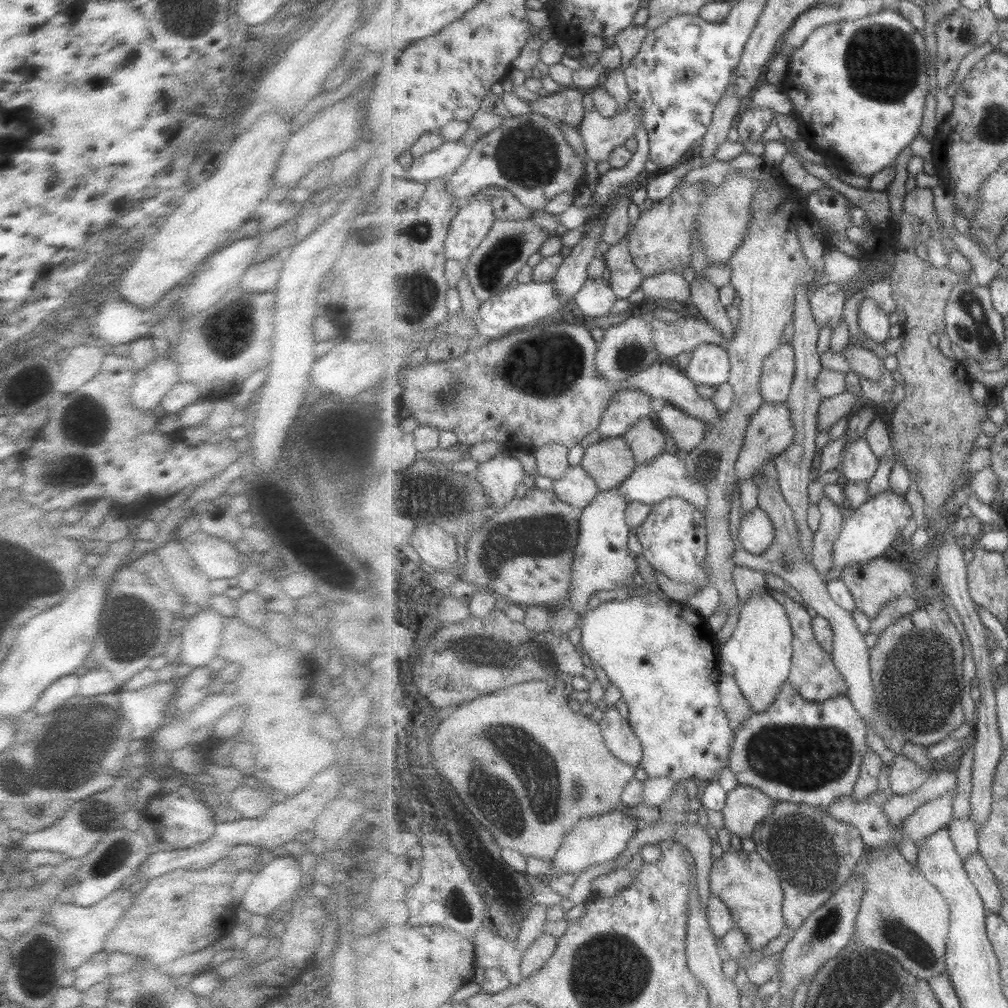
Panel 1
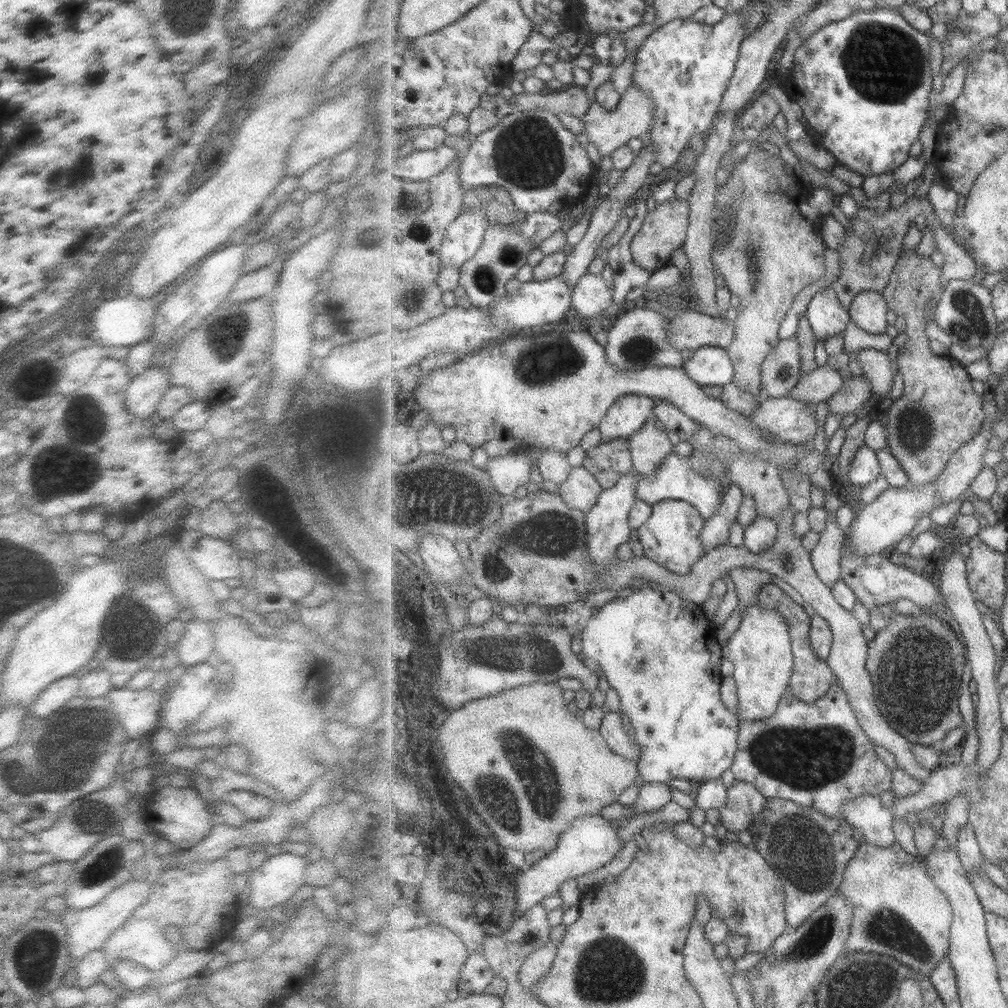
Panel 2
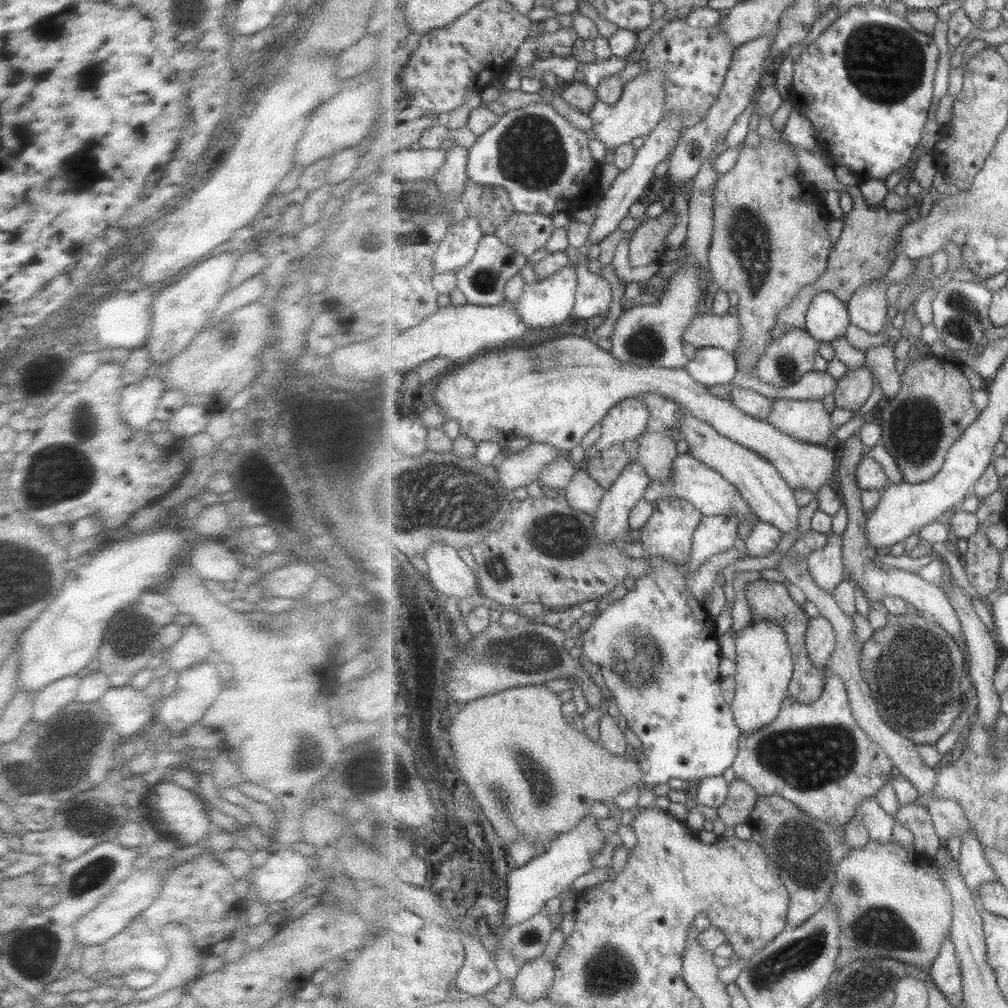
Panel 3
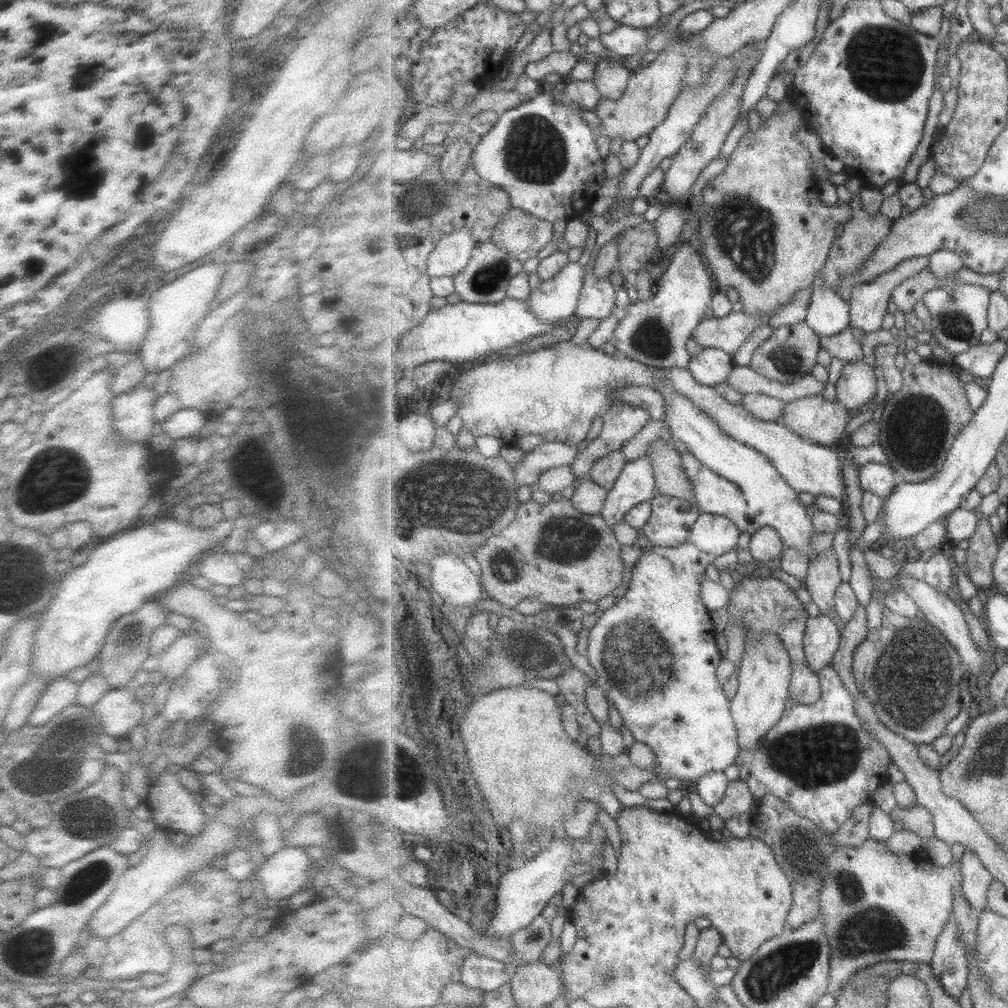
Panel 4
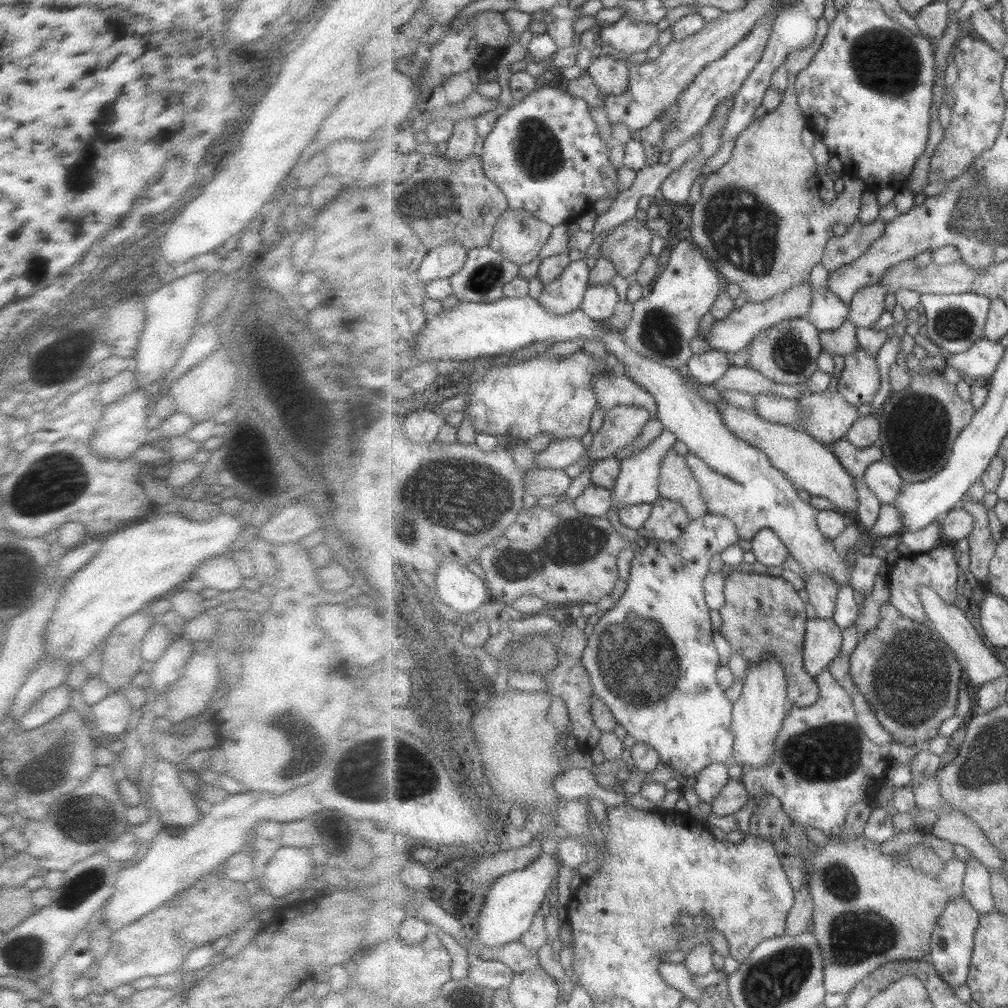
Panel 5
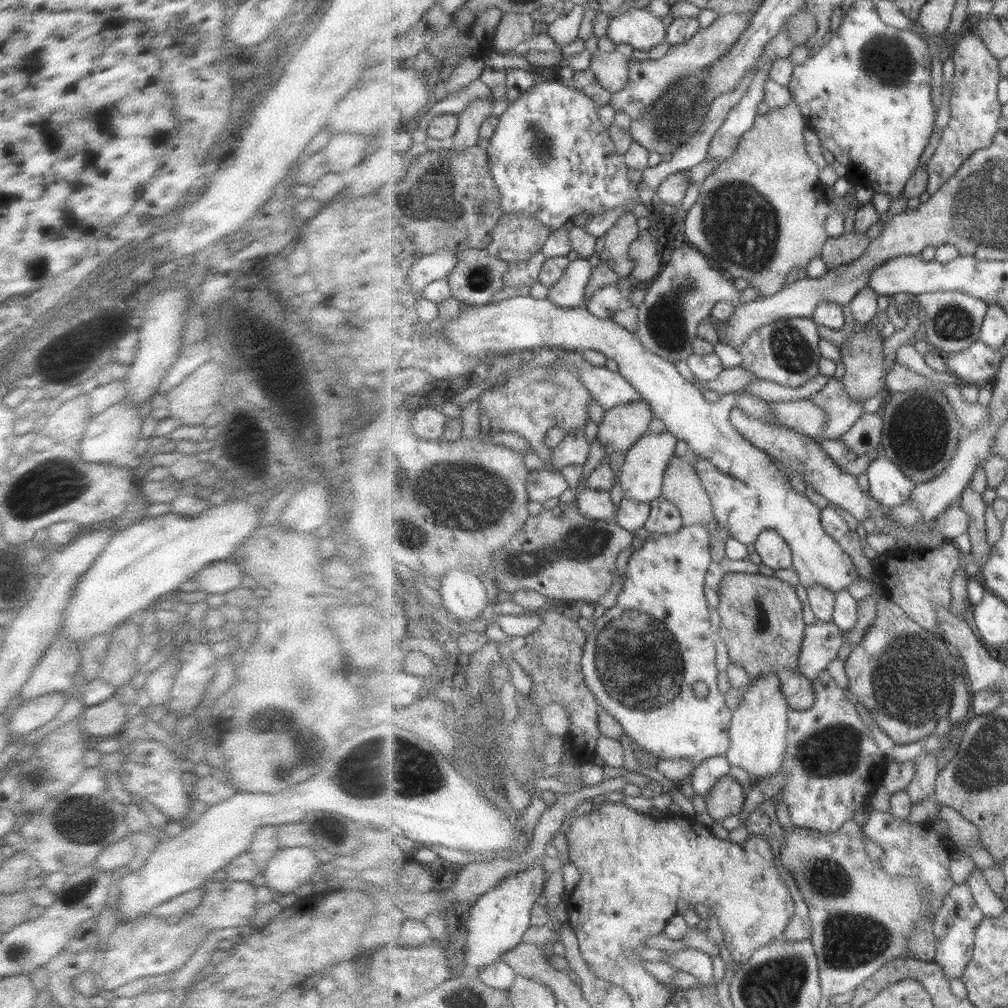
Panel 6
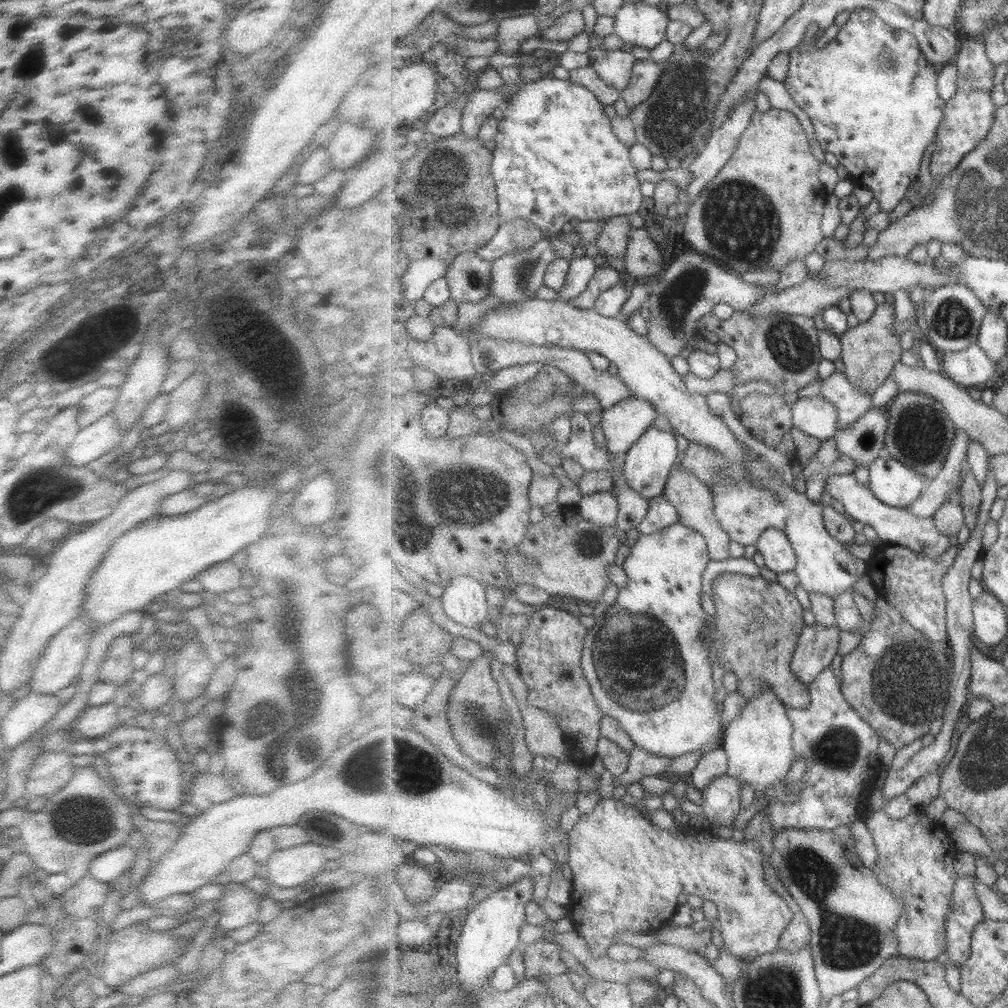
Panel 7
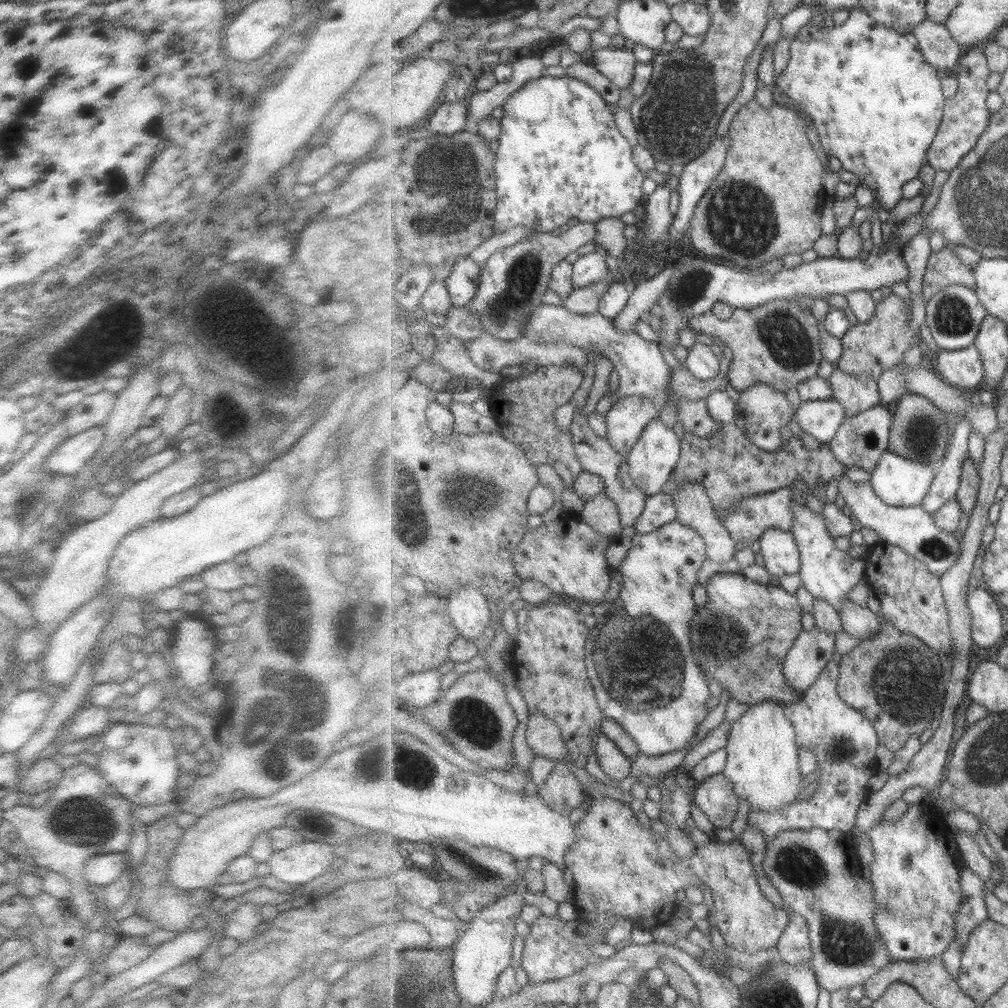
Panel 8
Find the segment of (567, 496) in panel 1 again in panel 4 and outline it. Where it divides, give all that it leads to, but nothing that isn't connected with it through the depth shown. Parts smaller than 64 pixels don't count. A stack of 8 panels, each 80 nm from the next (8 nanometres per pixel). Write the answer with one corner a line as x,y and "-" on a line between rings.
589,475
577,481
577,488
571,498
574,507
588,515
601,515
610,490
597,484

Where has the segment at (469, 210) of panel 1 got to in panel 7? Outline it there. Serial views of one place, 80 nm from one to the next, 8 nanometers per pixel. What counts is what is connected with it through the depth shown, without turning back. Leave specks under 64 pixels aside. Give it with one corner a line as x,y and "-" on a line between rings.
437,258
412,261
401,280
405,300
422,309
427,288
435,280
446,277
449,267
447,262
437,260

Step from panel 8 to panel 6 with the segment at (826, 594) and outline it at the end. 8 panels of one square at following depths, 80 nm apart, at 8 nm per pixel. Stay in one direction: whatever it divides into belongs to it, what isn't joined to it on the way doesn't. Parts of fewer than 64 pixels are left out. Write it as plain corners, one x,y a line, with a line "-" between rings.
530,295
507,298
494,304
469,305
467,312
447,321
436,331
443,333
456,350
474,358
488,352
539,350
544,347
578,352
591,349
603,353
606,358
616,362
617,371
641,393
642,400
651,406
654,418
665,423
667,431
683,440
697,458
710,460
721,472
744,482
763,501
763,505
773,512
774,529
790,544
792,568
797,571
803,586
809,588
821,585
839,592
859,578
853,558
823,528
822,509
813,504
808,493
803,495
795,492
789,476
781,474
771,462
771,457
751,444
729,420
729,412
736,406
741,393
753,393
769,404
811,399
828,385
832,377
820,372
814,379
793,390
758,379
746,390
720,395
717,402
709,402
699,387
683,378
674,363
647,351
635,334
611,318
593,316
586,307
567,309
548,299
538,300

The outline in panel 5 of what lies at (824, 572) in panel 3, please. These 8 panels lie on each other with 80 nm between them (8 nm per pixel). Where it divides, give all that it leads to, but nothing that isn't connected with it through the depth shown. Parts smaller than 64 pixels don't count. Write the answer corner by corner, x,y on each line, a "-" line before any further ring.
811,573
806,580
809,602
815,607
817,616
831,619
835,612
840,584
828,574

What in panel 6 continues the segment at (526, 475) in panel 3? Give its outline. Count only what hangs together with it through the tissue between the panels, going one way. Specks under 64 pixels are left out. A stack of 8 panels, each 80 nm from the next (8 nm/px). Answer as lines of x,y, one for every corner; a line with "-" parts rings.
580,428
569,433
556,449
552,449
550,462
545,462
546,467
554,466
562,470
569,465
584,466
591,452
591,444
587,442
583,430
584,428

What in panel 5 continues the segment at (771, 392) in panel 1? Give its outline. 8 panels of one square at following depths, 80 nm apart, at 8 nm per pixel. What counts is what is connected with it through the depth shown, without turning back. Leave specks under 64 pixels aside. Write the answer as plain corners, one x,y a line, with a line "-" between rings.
803,318
787,319
755,337
747,347
750,358
746,366
779,384
796,385
809,380
819,369
818,358
823,352
817,327

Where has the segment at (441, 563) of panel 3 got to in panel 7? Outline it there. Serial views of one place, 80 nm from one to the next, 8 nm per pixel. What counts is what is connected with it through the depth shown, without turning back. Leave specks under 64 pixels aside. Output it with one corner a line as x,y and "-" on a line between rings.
471,576
450,582
443,602
448,618
464,627
478,628
490,618
485,585

